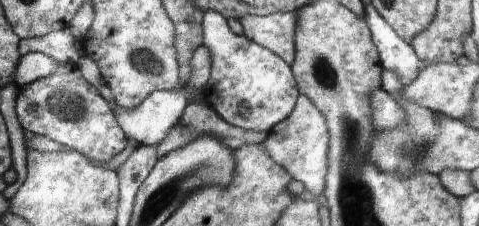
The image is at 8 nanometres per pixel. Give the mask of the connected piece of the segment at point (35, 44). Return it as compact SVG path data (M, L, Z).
M69 28L47 33L42 37L21 39L19 45L20 58L27 53L41 53L59 63L77 64L79 50L77 50L77 35Z

